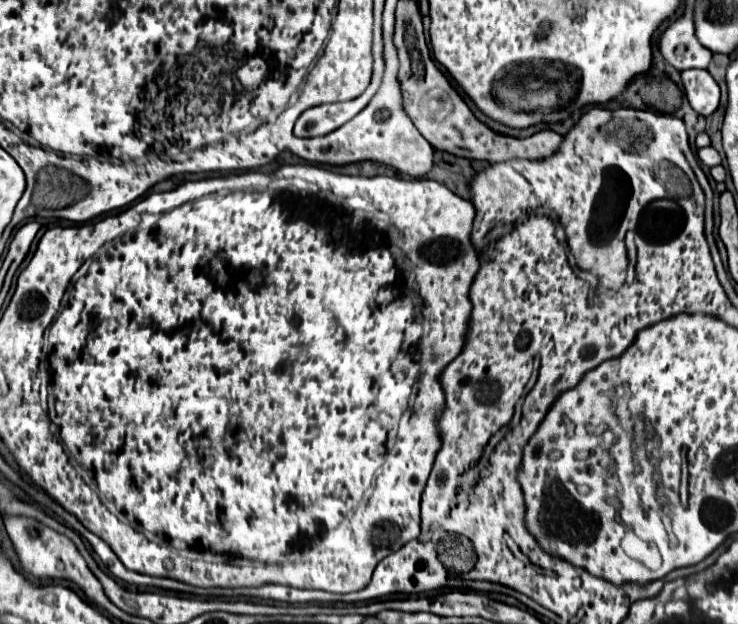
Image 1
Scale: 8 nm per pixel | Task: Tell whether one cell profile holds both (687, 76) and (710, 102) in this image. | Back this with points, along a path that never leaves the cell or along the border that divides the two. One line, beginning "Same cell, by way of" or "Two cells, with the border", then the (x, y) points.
Same cell, by way of (698, 72)

